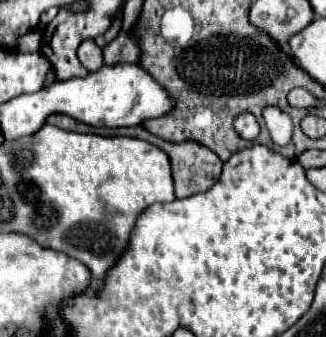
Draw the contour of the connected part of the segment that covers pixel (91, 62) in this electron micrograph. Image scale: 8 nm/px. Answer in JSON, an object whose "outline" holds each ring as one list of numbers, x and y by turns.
{"outline":[[94,40,82,42,77,50,77,56,80,62,89,72,94,72,94,70,100,68,100,62,98,62,100,56,98,56,98,54,102,54,102,52,100,52,100,48,94,44]]}

